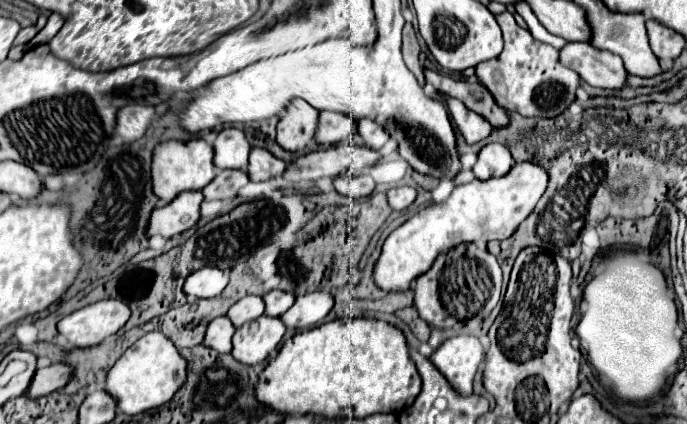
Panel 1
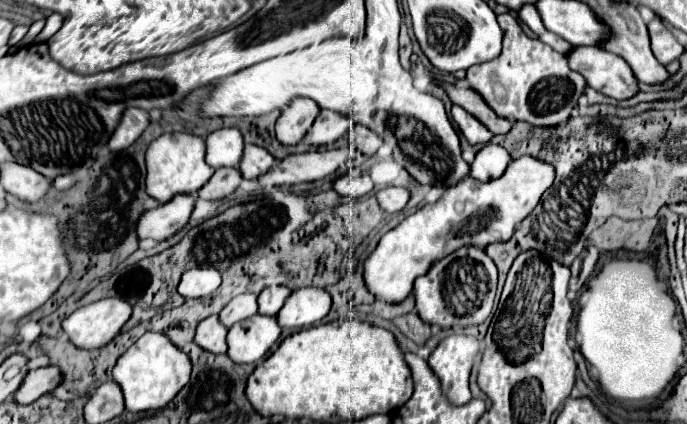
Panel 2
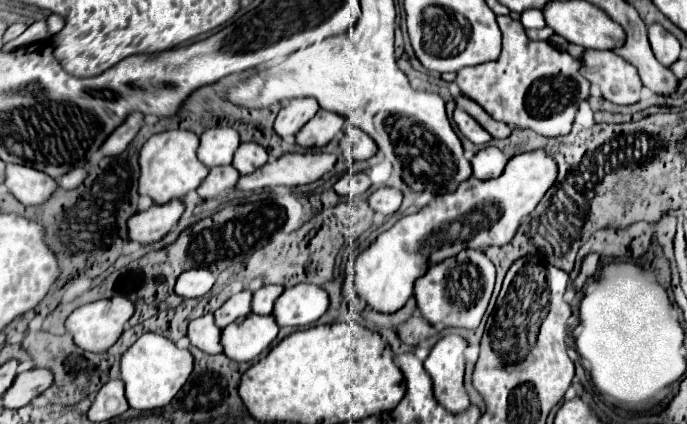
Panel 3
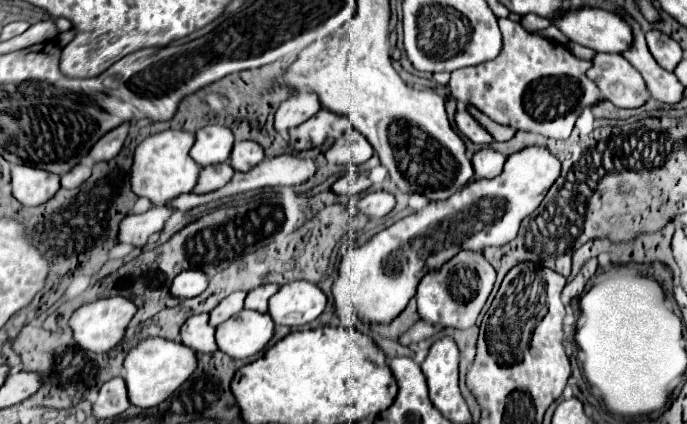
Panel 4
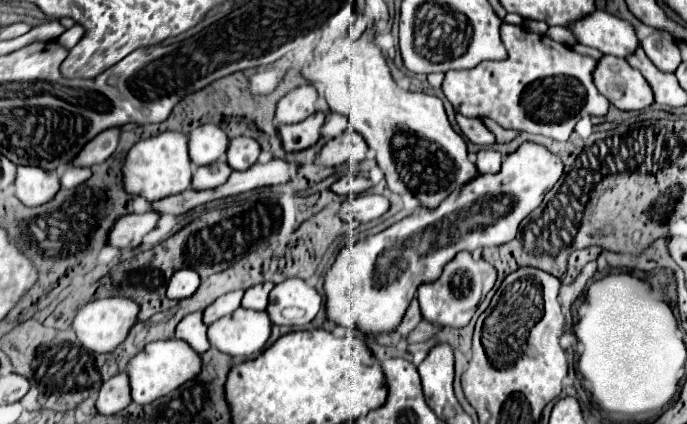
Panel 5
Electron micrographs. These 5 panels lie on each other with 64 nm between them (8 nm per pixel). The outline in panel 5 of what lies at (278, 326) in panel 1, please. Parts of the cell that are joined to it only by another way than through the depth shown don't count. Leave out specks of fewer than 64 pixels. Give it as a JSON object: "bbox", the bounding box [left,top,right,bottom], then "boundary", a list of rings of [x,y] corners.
{"bbox":[208,308,270,358],"boundary":[[[236,308],[236,312],[208,326],[208,340],[224,354],[248,358],[264,348],[270,328],[268,312]]]}

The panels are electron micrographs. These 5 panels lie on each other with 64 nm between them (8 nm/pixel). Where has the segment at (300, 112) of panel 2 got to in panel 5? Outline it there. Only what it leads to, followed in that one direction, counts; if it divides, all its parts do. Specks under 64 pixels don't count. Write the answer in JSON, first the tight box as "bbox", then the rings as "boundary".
{"bbox":[276,84,316,124],"boundary":[[[310,84],[290,90],[276,108],[276,124],[296,124],[316,112],[316,90]]]}

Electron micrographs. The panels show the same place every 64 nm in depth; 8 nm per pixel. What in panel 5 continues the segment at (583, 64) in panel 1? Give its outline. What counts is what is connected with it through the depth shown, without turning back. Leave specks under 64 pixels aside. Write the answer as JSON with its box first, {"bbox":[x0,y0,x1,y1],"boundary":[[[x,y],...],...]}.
{"bbox":[594,56,654,110],"boundary":[[[604,56],[598,62],[594,84],[620,110],[644,110],[654,104],[652,88],[644,76],[616,56]]]}

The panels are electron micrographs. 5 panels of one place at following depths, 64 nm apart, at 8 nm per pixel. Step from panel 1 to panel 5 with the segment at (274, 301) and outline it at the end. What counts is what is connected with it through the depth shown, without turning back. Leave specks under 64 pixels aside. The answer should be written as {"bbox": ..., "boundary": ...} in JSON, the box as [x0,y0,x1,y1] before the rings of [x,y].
{"bbox":[242,284,274,310],"boundary":[[[256,284],[252,288],[248,288],[244,292],[244,298],[242,298],[242,306],[244,308],[250,308],[250,310],[266,310],[266,304],[268,304],[268,294],[270,290],[274,288],[274,284]]]}

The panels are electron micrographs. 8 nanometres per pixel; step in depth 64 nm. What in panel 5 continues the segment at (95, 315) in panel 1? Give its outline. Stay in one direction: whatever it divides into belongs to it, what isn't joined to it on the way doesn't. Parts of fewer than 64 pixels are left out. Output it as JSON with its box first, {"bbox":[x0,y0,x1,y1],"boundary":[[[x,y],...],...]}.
{"bbox":[74,298,138,352],"boundary":[[[104,298],[88,302],[74,318],[74,332],[84,348],[92,352],[112,352],[118,344],[122,344],[130,332],[130,328],[136,322],[138,316],[138,304],[128,298]]]}

